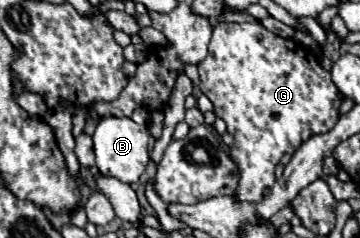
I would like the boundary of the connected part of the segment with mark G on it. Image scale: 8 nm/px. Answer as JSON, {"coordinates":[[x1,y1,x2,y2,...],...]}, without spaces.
{"coordinates":[[260,21,244,23,218,23,212,33,208,47,208,57,198,63,200,73,200,91,212,101,216,117,224,119,228,133,234,137,230,147,230,159,238,165,238,187,234,197,238,201,260,203,266,187,272,187,276,181,274,169,280,163,284,153,296,151,306,139,330,131,338,121,340,97,334,87,330,73,322,69,320,59,312,55,304,43,296,39,282,39,276,33,270,33]]}

